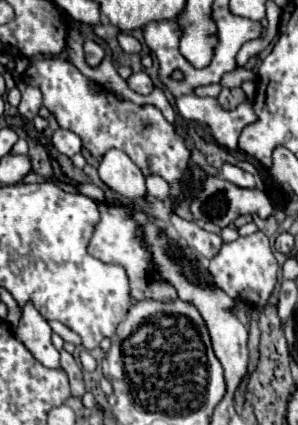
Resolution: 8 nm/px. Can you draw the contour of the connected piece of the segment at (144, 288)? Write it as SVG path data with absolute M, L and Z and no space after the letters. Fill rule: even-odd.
M100 204L100 214L102 220L96 226L96 232L90 240L88 252L98 258L104 264L120 264L126 268L128 278L130 278L130 288L132 288L132 296L136 300L144 300L144 298L154 298L154 300L172 300L172 296L178 296L176 290L170 284L164 284L160 280L160 276L156 276L156 270L150 266L150 254L148 250L144 250L134 234L136 230L136 222L130 218L130 210L124 206L112 206L112 204Z

